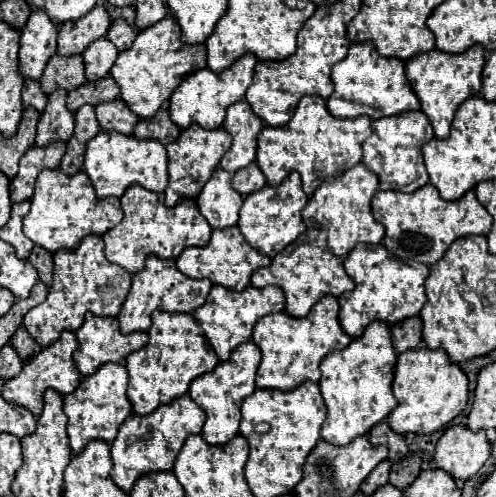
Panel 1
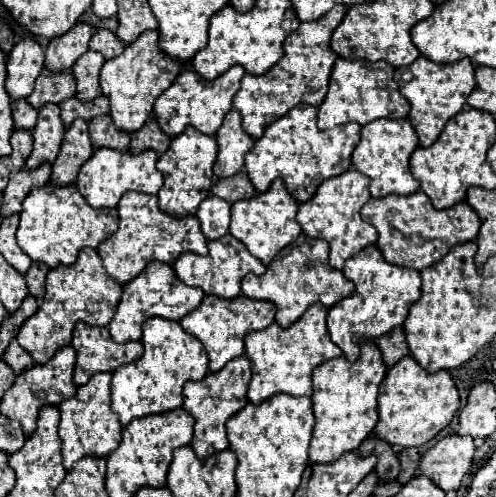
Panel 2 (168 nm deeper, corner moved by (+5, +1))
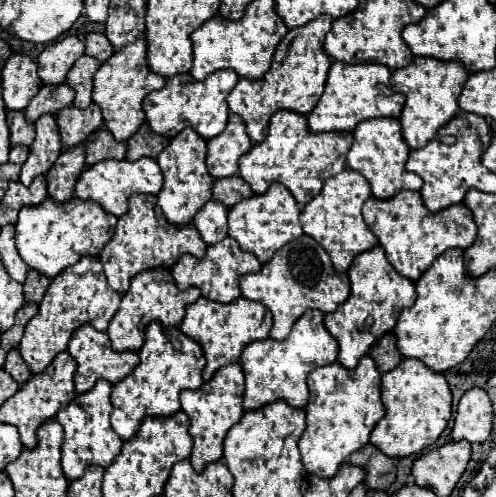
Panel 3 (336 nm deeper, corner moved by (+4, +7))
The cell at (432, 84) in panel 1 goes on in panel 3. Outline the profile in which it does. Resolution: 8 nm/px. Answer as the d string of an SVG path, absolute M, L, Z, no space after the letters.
M414 57L410 65L394 71L390 75L390 83L396 91L400 91L406 97L400 125L402 125L402 137L404 143L410 149L420 149L432 137L438 133L440 127L444 127L458 111L458 97L462 93L462 87L468 79L466 69L456 61L438 61L432 57Z

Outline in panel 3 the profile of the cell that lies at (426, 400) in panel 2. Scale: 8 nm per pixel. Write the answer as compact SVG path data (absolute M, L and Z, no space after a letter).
M404 359L396 369L382 375L382 403L386 415L374 427L370 443L388 457L418 455L434 445L452 413L452 395L444 375L430 371L418 359Z

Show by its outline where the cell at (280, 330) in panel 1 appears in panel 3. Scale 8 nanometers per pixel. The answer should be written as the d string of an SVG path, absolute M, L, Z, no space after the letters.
M308 309L292 327L284 341L264 339L248 345L240 357L240 365L246 379L244 411L262 409L274 401L286 401L290 407L306 407L308 385L306 377L316 367L334 363L338 355L336 339L324 327L324 315L316 309Z

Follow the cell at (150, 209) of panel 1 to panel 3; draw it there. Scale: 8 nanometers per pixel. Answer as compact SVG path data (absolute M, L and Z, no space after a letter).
M132 195L130 197L130 211L118 219L116 231L112 241L102 249L100 261L104 265L104 273L108 279L108 285L124 295L130 287L130 279L146 269L166 267L170 269L182 255L194 255L196 259L202 259L206 255L206 243L194 229L194 225L182 225L174 227L164 217L162 209L156 203L154 195Z

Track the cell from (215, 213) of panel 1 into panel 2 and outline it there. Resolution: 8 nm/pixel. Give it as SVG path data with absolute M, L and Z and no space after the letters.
M209 195L207 199L203 199L199 211L195 213L201 223L201 231L209 241L219 239L229 231L229 215L231 203L225 203L225 199L217 195Z

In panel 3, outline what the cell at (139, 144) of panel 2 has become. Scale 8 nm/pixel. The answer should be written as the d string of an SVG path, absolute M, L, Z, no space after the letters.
M144 123L128 141L128 153L126 153L126 159L128 161L136 161L140 157L150 157L150 159L156 159L158 153L168 145L168 139L166 137L160 137L156 133L150 131L150 127Z

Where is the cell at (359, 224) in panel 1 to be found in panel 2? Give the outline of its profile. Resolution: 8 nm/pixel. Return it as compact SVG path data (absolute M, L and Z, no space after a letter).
M349 169L343 175L323 181L313 199L299 205L297 221L303 227L303 233L309 237L325 239L329 243L329 263L337 269L343 269L349 257L377 241L377 231L373 231L373 225L365 223L359 213L371 197L369 183L371 179L367 175L361 175L357 169Z

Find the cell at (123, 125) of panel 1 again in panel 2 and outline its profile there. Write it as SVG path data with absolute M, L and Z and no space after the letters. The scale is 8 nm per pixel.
M99 115L89 121L89 135L93 147L111 147L119 151L127 151L131 135L127 131L119 131L111 119L111 115Z

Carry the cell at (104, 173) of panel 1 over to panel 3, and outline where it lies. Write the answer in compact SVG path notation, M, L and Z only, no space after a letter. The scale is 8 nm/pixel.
M142 157L134 163L130 161L100 161L94 167L88 167L86 171L82 171L78 183L76 183L76 197L78 199L90 199L94 203L98 203L104 211L112 213L114 217L122 217L128 211L128 199L136 193L144 193L144 195L158 195L162 189L162 171L158 167L158 163L150 157Z

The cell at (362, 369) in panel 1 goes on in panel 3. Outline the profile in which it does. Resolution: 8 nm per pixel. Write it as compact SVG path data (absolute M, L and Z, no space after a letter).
M362 357L354 371L344 369L340 363L318 367L308 375L310 399L306 411L306 431L300 439L302 463L308 473L330 479L346 463L348 455L362 449L374 425L384 417L380 401L380 373L370 357Z

